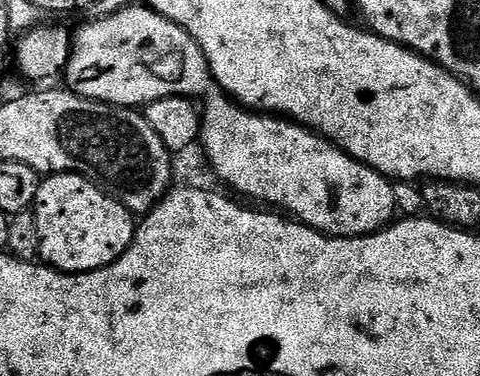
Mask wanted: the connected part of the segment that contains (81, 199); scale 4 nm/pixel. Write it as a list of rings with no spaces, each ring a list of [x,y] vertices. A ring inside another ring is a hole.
[[[49,174],[38,188],[34,213],[38,220],[40,258],[65,274],[89,274],[118,260],[136,235],[137,223],[117,198],[81,174]]]

